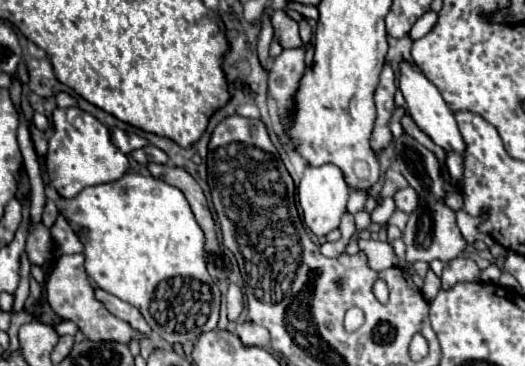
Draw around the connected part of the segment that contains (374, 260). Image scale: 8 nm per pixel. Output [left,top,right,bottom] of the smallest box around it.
[359,240,397,270]

